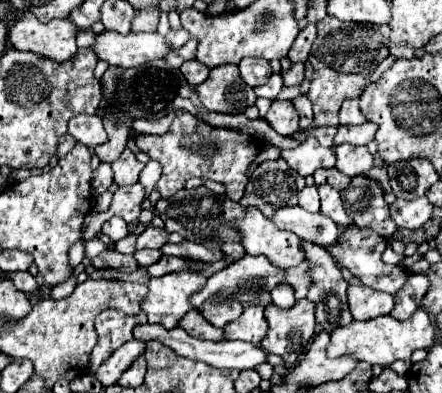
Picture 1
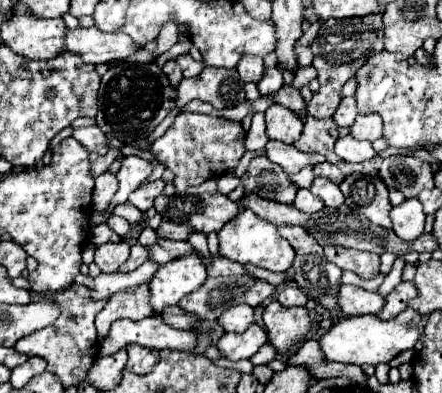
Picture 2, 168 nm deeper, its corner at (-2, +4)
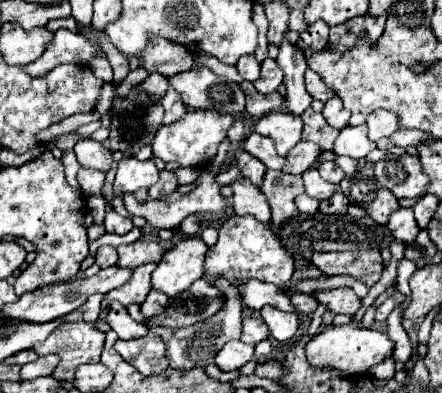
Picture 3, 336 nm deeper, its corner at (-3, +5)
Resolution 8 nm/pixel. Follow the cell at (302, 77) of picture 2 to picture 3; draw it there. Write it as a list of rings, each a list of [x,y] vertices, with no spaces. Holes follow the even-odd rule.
[[[306,70],[306,88],[308,88],[310,96],[320,100],[320,102],[326,102],[326,100],[330,100],[334,96],[334,92],[324,84],[320,74],[316,74],[312,70]]]

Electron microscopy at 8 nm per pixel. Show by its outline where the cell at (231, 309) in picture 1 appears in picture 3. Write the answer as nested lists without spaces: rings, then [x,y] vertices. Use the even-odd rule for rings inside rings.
[[[246,316],[246,318],[242,320],[242,338],[240,338],[242,342],[258,344],[258,342],[262,342],[262,340],[268,340],[268,336],[270,336],[268,326],[266,326],[262,320],[250,318],[250,316]]]

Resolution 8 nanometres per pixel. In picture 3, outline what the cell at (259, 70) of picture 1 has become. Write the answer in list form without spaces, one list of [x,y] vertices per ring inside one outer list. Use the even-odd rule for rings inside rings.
[[[250,54],[250,56],[242,56],[238,62],[236,62],[236,68],[240,72],[240,76],[248,82],[254,82],[258,76],[260,76],[260,64],[256,62],[256,58]]]

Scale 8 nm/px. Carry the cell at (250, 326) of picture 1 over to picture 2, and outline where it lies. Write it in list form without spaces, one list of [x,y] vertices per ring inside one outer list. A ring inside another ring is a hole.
[[[251,323],[243,333],[225,333],[217,341],[217,347],[223,351],[227,359],[237,361],[237,359],[251,359],[257,353],[257,349],[265,343],[267,343],[267,331],[261,325]]]

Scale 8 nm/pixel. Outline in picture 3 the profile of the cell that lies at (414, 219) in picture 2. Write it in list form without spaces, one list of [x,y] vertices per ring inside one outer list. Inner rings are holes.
[[[398,208],[396,212],[392,212],[386,226],[392,232],[392,236],[404,244],[412,244],[420,232],[414,220],[414,212],[410,208]]]

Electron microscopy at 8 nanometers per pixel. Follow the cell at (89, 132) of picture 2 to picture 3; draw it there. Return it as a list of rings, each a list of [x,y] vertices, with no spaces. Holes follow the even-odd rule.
[[[90,138],[80,140],[74,148],[74,154],[76,154],[80,166],[84,166],[84,168],[108,172],[110,166],[112,166],[112,152],[106,150],[100,142],[90,140]]]

